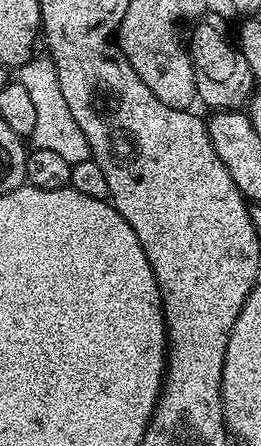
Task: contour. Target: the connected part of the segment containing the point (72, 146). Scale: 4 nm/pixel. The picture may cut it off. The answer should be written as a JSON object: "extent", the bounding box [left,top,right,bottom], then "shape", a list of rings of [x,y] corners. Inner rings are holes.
{"extent":[17,55,90,164],"shape":[[[35,55],[18,70],[17,81],[26,86],[27,93],[34,102],[36,123],[31,136],[34,147],[54,150],[72,164],[89,159],[90,146],[83,131],[76,124],[75,117],[72,116],[71,109],[68,108],[60,90],[53,60],[45,55],[42,57]]]}

